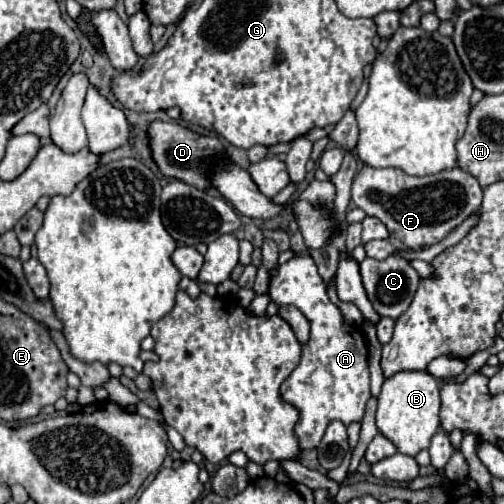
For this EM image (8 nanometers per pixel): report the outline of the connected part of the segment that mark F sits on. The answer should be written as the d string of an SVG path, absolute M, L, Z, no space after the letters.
M364 166L352 184L352 202L368 216L380 218L388 232L390 244L396 250L428 248L446 238L482 202L482 188L474 176L454 168L432 176L408 176L398 168L372 168Z

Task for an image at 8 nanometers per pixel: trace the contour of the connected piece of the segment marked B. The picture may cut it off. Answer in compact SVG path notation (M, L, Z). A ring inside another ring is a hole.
M418 370L396 372L394 376L386 378L382 384L378 396L376 426L398 448L400 454L416 456L420 450L430 446L432 434L440 428L438 412L440 412L440 394L434 376Z

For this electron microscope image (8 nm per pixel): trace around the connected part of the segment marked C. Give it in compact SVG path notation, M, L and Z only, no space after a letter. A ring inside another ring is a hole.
M392 254L386 260L376 260L376 258L364 258L364 262L360 264L360 274L362 274L362 282L368 294L370 304L374 306L374 310L378 312L378 316L382 318L392 318L396 320L398 316L402 316L406 312L406 308L412 302L414 290L418 288L420 276L418 272L408 264L408 260Z

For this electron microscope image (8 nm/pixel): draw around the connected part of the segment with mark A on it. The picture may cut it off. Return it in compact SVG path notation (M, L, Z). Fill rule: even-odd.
M296 256L278 266L278 274L270 284L270 298L278 306L280 302L294 304L310 322L310 340L302 346L300 364L284 380L280 394L300 412L294 426L300 448L312 450L320 444L332 420L340 420L346 426L362 420L364 406L370 398L368 348L358 334L346 332L342 310L328 298L326 284L310 256Z

